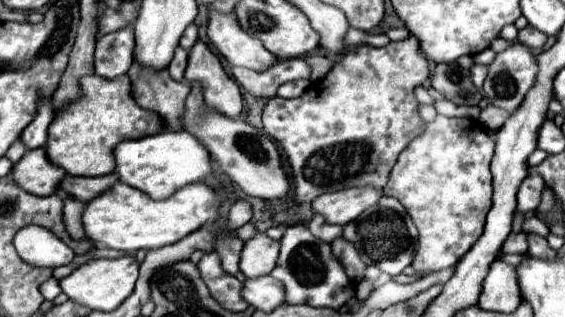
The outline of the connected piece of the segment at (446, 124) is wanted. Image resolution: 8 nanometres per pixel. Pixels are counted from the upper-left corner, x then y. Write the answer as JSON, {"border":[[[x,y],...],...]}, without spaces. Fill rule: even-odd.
{"border":[[[436,115],[434,121],[424,123],[420,135],[412,139],[410,145],[400,153],[398,163],[390,173],[390,181],[384,187],[384,195],[396,197],[420,231],[418,251],[412,261],[412,267],[418,277],[426,277],[428,273],[436,273],[446,267],[454,267],[460,261],[460,257],[482,235],[486,215],[492,205],[492,173],[490,173],[492,155],[494,139],[488,135],[482,123],[464,117],[458,119],[444,115]]]}

